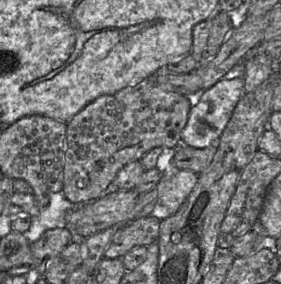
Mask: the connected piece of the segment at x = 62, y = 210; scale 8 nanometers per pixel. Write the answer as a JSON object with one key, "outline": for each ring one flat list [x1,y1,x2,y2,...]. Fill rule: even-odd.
{"outline":[[62,191,53,194,48,206,41,208,40,213,32,217,28,232,23,234,27,236,30,243,34,243,47,230,65,228,67,215,74,207,75,205,66,198]]}

